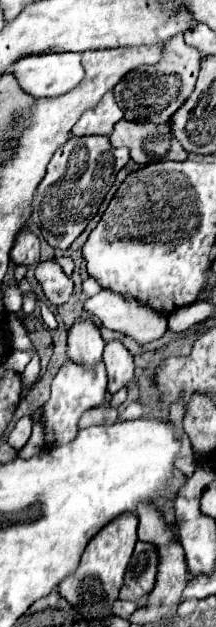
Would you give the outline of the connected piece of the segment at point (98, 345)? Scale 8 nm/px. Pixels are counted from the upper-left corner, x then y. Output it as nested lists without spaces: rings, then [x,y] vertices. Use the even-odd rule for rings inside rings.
[[[77,320],[69,330],[69,348],[67,358],[75,364],[95,368],[103,360],[105,340],[99,334],[99,328],[89,320]]]

